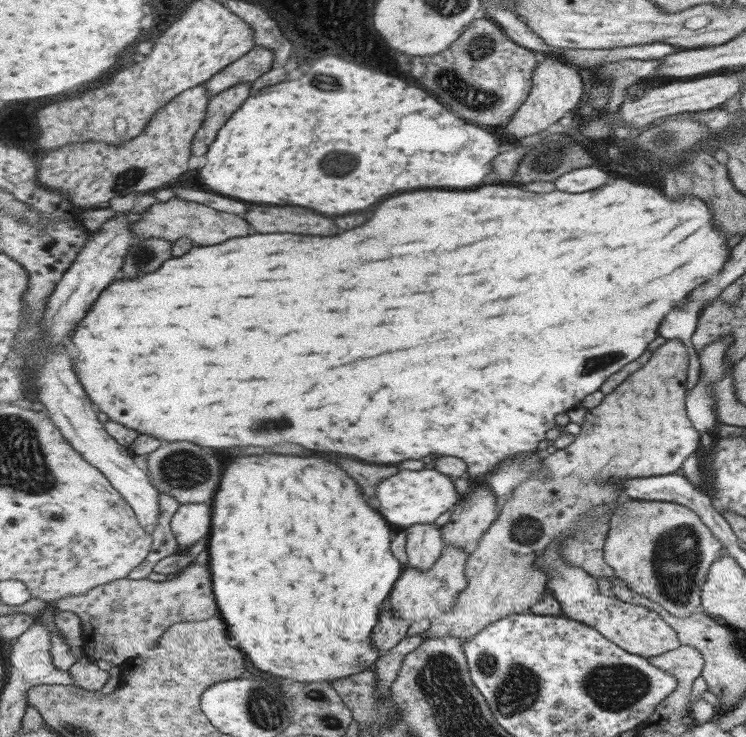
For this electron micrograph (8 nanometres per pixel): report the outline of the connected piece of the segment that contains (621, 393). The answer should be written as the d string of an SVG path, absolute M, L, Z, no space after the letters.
M671 340L667 344L663 344L653 351L653 356L651 356L649 362L644 364L640 370L634 372L631 376L628 376L612 394L607 395L598 407L588 409L585 414L585 420L581 424L581 431L573 441L573 444L562 448L561 450L549 450L545 454L545 459L543 459L543 470L547 470L551 474L551 479L539 479L537 475L531 475L527 481L523 481L515 492L513 492L513 497L509 500L499 515L499 518L494 522L494 524L487 530L487 532L481 537L478 547L469 556L469 561L467 562L467 579L469 579L469 585L455 601L455 605L451 607L451 610L445 612L442 616L439 616L431 620L430 627L426 631L425 636L429 637L447 637L447 635L455 635L459 637L461 642L469 641L471 637L475 637L481 631L485 630L487 626L495 621L501 620L513 613L525 614L531 612L531 606L535 606L545 593L547 592L547 582L549 582L549 572L552 567L548 567L548 563L542 563L543 558L539 558L543 552L547 549L547 546L559 538L559 534L563 532L575 532L577 535L573 535L566 546L566 551L562 552L564 559L560 562L567 561L572 563L574 566L581 566L588 570L589 574L599 577L609 577L613 581L613 588L615 588L615 576L616 572L614 567L606 561L605 555L605 537L610 530L610 520L607 517L601 517L601 519L593 519L591 515L591 510L593 508L598 508L599 506L605 506L605 508L613 508L617 502L621 502L624 499L623 493L623 480L633 480L633 478L649 478L653 476L665 476L673 474L679 470L679 466L683 464L683 460L695 452L695 448L699 446L699 436L697 436L697 431L692 422L689 422L689 416L685 416L685 410L683 410L683 382L685 382L685 368L687 368L687 348L683 346L681 340Z

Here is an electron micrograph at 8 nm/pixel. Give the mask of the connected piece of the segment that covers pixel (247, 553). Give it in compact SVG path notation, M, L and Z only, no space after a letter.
M265 454L265 456L245 456L235 458L227 464L227 474L223 474L219 484L219 498L214 498L212 508L215 508L215 530L209 534L207 551L214 581L214 593L218 601L219 613L229 624L231 636L239 642L240 649L247 654L252 664L262 671L262 674L273 674L275 677L286 678L288 681L303 683L333 682L353 674L361 674L365 670L375 668L377 660L383 652L373 643L371 632L379 624L379 610L385 598L395 588L395 583L401 576L404 566L391 552L391 526L385 522L377 510L373 510L359 492L359 486L335 464L317 456L283 456L283 454Z

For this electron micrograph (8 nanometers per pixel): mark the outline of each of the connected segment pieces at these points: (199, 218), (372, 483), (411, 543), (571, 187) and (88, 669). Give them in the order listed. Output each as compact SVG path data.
M171 198L165 202L156 202L143 212L143 217L133 222L133 232L140 238L165 238L169 242L177 242L181 238L191 238L197 246L215 246L235 236L249 236L255 234L255 228L239 218L237 214L227 214L203 206L199 202Z
M343 457L339 458L337 462L339 462L339 466L341 466L343 470L353 468L353 480L355 480L363 490L365 490L365 486L375 490L375 486L383 481L383 478L397 475L400 471L399 468L397 468L397 464L380 465L373 462L367 463L359 462L359 460L349 460L349 458Z
M434 522L415 524L406 530L406 552L408 566L417 567L421 571L431 569L443 555L446 544L443 541L443 527Z
M575 168L569 174L563 174L555 184L557 190L567 190L571 194L581 194L587 190L595 190L609 182L609 174L597 168Z
M77 662L68 672L71 672L75 684L89 691L107 691L113 688L118 680L116 672L101 670L95 662Z

